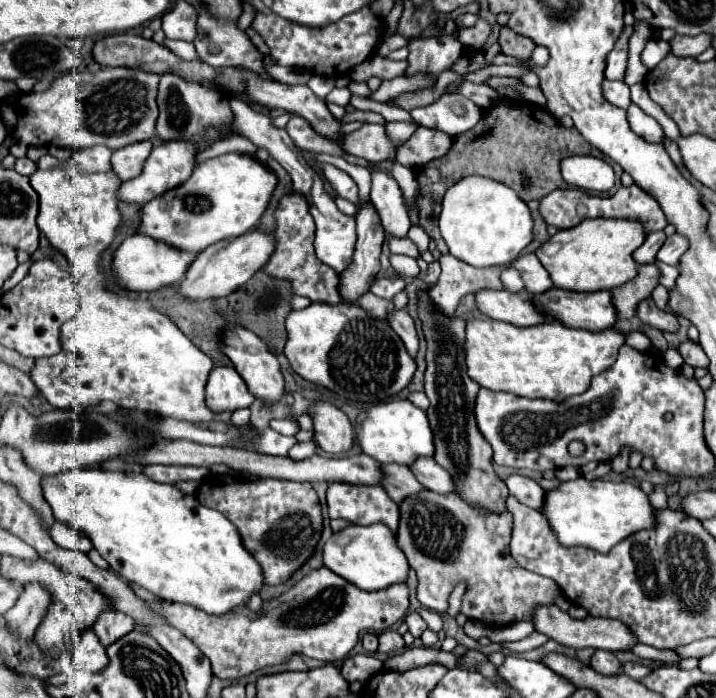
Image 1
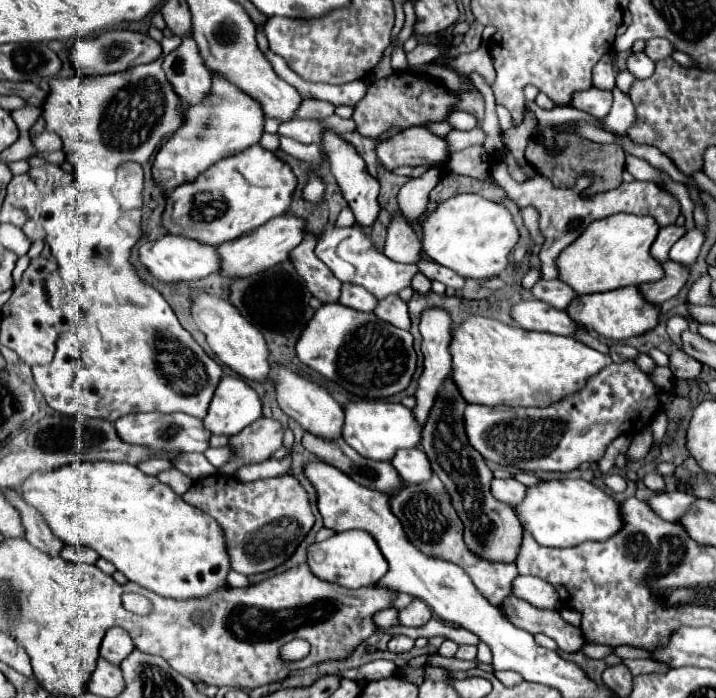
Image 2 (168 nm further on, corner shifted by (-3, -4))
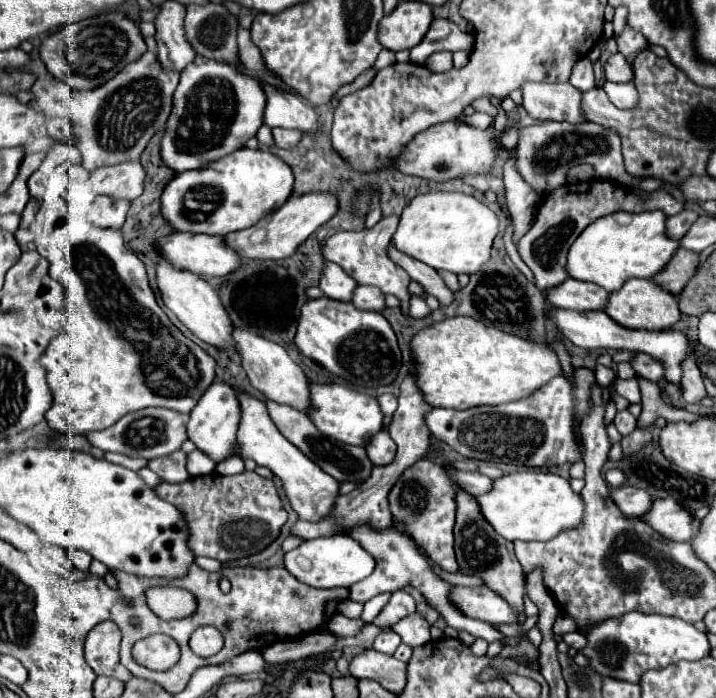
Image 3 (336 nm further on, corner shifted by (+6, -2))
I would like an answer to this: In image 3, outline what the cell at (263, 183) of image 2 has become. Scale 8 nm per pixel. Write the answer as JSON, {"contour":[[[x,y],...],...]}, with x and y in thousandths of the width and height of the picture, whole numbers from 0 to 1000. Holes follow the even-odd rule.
{"contour":[[[338,211],[282,242],[249,248],[226,277],[226,308],[243,331],[318,337],[332,325],[358,322],[372,305],[394,297],[408,279],[408,265],[408,242],[391,225]]]}

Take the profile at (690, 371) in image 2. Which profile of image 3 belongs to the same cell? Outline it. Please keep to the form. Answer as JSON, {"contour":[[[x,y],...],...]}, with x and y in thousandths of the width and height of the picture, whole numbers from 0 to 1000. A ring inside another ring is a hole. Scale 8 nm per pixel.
{"contour":[[[891,506],[880,514],[880,523],[885,529],[885,537],[894,543],[905,543],[905,546],[922,546],[927,537],[927,529],[922,529],[922,523],[916,523],[916,517],[911,517],[908,511],[899,511],[899,506]]]}

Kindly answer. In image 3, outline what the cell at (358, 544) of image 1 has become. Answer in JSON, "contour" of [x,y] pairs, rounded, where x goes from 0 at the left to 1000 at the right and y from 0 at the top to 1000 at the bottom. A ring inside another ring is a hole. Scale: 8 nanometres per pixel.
{"contour":[[[444,769],[444,772],[430,772],[419,778],[413,787],[402,789],[397,795],[397,809],[416,832],[433,841],[466,844],[466,841],[489,841],[511,830],[522,818],[525,804],[492,769]]]}

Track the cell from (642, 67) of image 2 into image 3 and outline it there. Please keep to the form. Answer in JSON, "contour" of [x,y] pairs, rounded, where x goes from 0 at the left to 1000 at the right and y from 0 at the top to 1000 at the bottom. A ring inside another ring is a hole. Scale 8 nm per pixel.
{"contour":[[[866,76],[855,79],[844,93],[844,110],[846,116],[858,116],[858,119],[877,119],[883,113],[883,99],[874,90],[874,82]]]}

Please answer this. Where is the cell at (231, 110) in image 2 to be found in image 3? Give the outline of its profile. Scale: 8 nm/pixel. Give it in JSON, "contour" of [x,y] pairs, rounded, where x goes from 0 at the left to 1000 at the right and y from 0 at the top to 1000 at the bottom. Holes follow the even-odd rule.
{"contour":[[[274,79],[268,90],[251,105],[251,119],[243,133],[243,153],[226,196],[229,234],[254,248],[260,242],[279,242],[285,236],[341,211],[344,199],[355,196],[369,173],[372,133],[366,122],[324,99],[324,93]]]}

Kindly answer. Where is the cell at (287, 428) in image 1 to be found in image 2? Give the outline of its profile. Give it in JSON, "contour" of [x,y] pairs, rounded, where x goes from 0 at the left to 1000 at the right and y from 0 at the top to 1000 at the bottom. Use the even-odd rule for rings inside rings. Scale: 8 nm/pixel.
{"contour":[[[365,597],[342,617],[323,626],[323,640],[331,646],[328,658],[311,669],[311,678],[325,681],[331,669],[351,666],[376,658],[378,649],[384,649],[395,638],[395,612],[384,600]]]}

